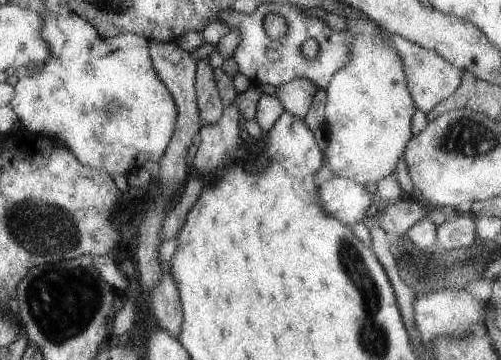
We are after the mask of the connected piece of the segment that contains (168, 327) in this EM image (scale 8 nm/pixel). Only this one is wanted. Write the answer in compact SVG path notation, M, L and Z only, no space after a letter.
M163 269L162 279L151 292L151 300L151 308L160 330L177 339L182 329L182 306L170 270Z

